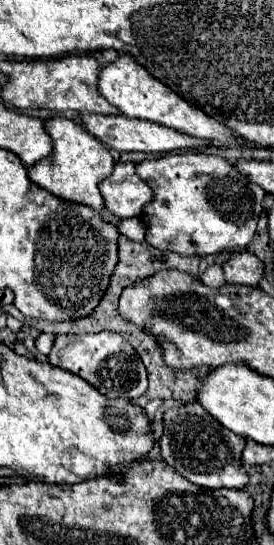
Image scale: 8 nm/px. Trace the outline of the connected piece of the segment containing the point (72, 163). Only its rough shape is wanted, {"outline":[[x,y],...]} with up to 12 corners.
{"outline":[[69,118],[45,120],[53,154],[29,178],[103,210],[111,152]]}

